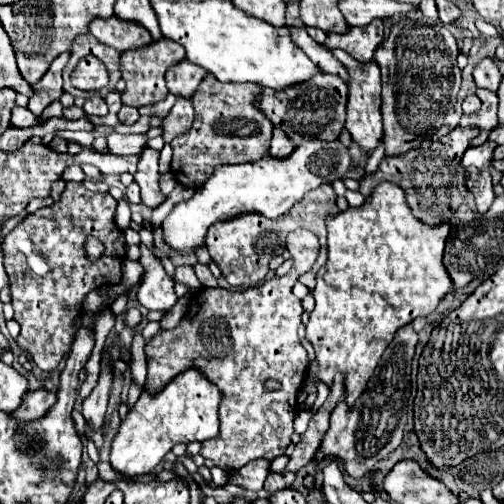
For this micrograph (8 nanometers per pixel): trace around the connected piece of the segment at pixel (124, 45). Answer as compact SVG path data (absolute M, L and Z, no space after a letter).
M112 15L110 19L94 19L94 23L90 23L90 33L100 43L110 45L118 51L144 47L152 41L150 33L144 27L140 27L138 23L126 23L116 15Z

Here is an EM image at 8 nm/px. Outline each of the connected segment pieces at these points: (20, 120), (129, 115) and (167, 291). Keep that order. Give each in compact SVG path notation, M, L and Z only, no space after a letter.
M14 107L10 123L16 127L30 127L30 125L36 125L38 119L34 119L34 115L30 115L30 111L26 111L24 107Z
M124 105L120 111L118 111L118 121L120 123L126 123L126 125L132 125L138 121L138 109L136 107L130 107L130 105Z
M140 245L140 265L144 267L142 271L142 283L136 289L136 297L140 305L146 309L160 309L166 311L176 303L176 293L174 293L174 281L172 277L164 271L160 261L152 255L150 249Z

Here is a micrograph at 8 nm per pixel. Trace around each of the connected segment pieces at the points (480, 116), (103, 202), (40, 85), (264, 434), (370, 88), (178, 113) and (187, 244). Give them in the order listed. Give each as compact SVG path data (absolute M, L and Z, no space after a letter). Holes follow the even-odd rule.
M478 89L476 95L482 101L482 109L474 115L464 115L460 121L462 127L466 127L466 125L480 127L480 135L472 141L472 145L484 143L488 139L488 133L492 131L492 127L498 125L498 97L496 97L496 93L486 91L486 89Z
M66 183L66 189L62 197L50 205L42 207L32 215L26 215L2 241L4 249L4 267L10 277L10 293L12 293L12 307L14 307L14 321L20 323L20 335L16 339L18 347L26 351L34 363L42 371L52 371L62 355L70 351L70 343L74 339L76 329L72 327L72 321L80 315L80 303L86 297L86 293L94 291L96 287L104 283L120 283L120 269L122 261L126 257L126 243L124 233L114 223L114 209L116 199L110 193L90 193L82 187L82 183ZM86 235L94 235L104 243L104 255L90 263L84 255L82 243Z
M70 51L58 55L58 59L54 59L54 63L50 65L50 71L46 71L46 75L34 85L34 95L30 97L28 109L34 115L40 115L42 109L52 103L54 99L60 99L62 95L62 69L70 59Z
M306 229L292 231L288 235L286 247L294 259L294 267L290 273L282 277L266 279L262 285L250 287L246 291L230 291L222 287L204 287L200 293L196 293L190 301L186 317L178 323L178 327L166 331L158 331L146 345L146 359L148 359L148 379L146 387L150 391L162 389L170 379L186 371L188 367L198 367L206 373L206 377L218 385L224 399L220 403L220 435L202 443L202 457L210 459L216 467L224 471L236 471L242 465L264 459L272 461L274 457L282 455L290 443L290 437L294 433L294 417L298 407L298 391L306 379L308 373L308 351L302 347L298 337L300 317L304 313L300 299L292 295L292 285L298 281L298 277L312 267L312 263L318 259L318 239L314 233ZM276 379L280 383L280 389L266 391L266 381Z
M330 51L332 55L336 55L336 59L340 59L348 71L348 107L346 107L346 129L350 131L352 139L358 141L358 145L364 151L372 151L378 145L378 139L382 137L382 117L380 117L380 69L374 61L370 63L358 63L356 59L352 59L350 55L346 55L346 51Z
M178 97L174 107L170 109L170 113L162 119L162 129L164 129L164 141L170 143L176 135L188 131L188 127L194 121L194 107L192 107L192 99L188 97Z
M322 139L306 141L304 145L296 147L286 159L270 159L270 155L266 155L266 159L258 159L254 163L222 165L194 193L192 199L178 203L162 221L164 239L180 253L194 251L194 247L204 245L206 231L216 221L224 221L250 211L258 211L270 219L276 219L282 213L290 211L292 205L298 203L308 191L320 187L322 183L342 179L348 173L350 165L350 153L332 153L328 151L328 143L322 143Z

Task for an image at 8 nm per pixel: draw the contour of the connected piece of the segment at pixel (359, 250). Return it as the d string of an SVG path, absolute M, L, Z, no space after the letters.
M382 181L372 189L362 207L348 207L334 217L326 217L326 229L328 261L316 273L316 287L312 291L316 307L310 313L306 337L312 343L320 363L318 377L330 385L336 373L344 373L346 403L354 405L354 401L366 389L366 383L370 381L384 349L394 339L394 333L416 317L426 317L428 313L432 313L444 293L452 287L452 279L442 263L450 225L440 223L438 227L426 227L426 223L414 219L406 203L406 193L402 193L398 185Z

